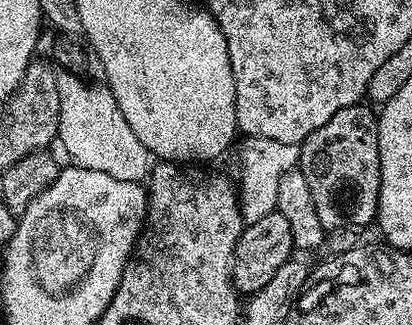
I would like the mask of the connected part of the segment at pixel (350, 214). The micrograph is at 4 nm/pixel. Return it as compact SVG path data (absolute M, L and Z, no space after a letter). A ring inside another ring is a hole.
M365 103L343 107L343 111L335 111L319 131L299 146L299 168L303 179L307 179L319 223L327 233L345 226L374 224L381 186L381 160L377 138L378 114L372 111Z

